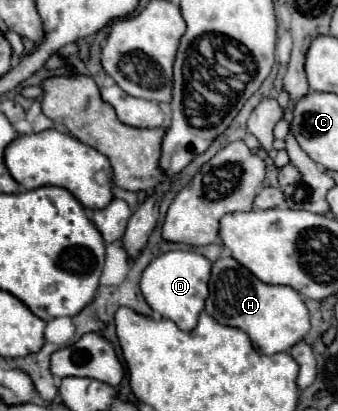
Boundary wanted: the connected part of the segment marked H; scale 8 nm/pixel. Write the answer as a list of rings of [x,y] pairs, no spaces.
[[[220,257],[212,265],[210,295],[206,299],[206,313],[218,323],[242,329],[250,335],[254,347],[264,355],[288,351],[310,331],[308,309],[298,291],[286,285],[266,285],[242,267],[234,257]]]

